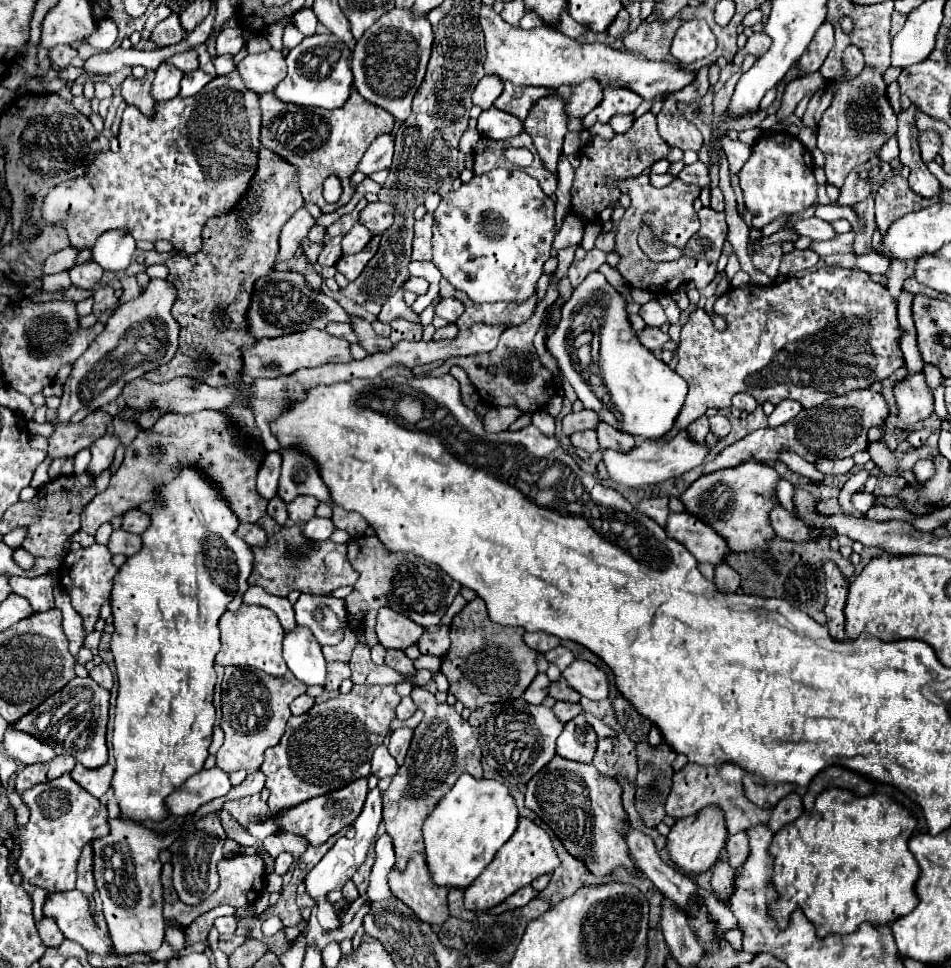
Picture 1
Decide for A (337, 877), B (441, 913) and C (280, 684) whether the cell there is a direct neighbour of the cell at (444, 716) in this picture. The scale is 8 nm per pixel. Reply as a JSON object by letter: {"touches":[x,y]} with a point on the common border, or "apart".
{"A":{"touches":[381,805]},"B":{"touches":[408,860]},"C":"apart"}

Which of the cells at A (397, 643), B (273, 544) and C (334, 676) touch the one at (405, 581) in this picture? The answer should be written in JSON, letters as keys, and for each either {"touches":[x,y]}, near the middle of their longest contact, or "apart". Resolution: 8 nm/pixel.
{"A":{"touches":[401,614]},"B":{"touches":[351,565]},"C":{"touches":[338,660]}}

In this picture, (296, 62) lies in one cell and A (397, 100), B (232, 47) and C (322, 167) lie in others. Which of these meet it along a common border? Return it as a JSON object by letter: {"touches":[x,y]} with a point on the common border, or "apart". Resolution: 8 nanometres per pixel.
{"A":{"touches":[351,69]},"B":"apart","C":{"touches":[313,106]}}

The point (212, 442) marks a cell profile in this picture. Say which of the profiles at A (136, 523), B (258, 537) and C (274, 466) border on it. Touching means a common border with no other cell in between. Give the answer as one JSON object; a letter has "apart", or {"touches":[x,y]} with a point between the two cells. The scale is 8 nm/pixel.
{"A":{"touches":[128,510]},"B":{"touches":[248,522]},"C":{"touches":[255,484]}}

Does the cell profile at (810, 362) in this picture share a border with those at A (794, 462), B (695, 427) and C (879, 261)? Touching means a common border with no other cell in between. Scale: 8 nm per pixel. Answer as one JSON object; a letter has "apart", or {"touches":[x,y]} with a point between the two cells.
{"A":"apart","B":{"touches":[694,420]},"C":{"touches":[861,271]}}

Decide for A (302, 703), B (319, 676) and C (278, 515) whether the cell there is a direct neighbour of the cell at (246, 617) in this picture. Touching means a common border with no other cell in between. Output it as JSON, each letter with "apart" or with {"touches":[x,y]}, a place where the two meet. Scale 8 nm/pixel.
{"A":"apart","B":{"touches":[282,654]},"C":"apart"}

